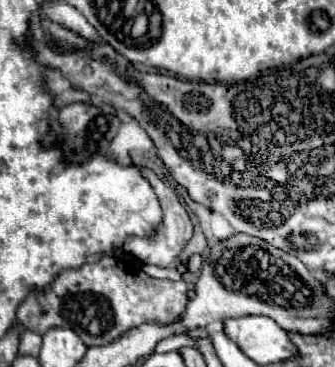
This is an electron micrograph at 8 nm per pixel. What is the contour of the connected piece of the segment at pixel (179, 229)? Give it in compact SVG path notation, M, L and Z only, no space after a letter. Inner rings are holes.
M142 169L144 177L152 183L158 199L160 199L160 205L162 205L162 211L164 211L164 219L162 219L162 225L156 229L156 235L146 239L146 237L128 237L126 243L124 243L124 251L128 255L134 255L136 259L140 259L142 263L146 265L158 265L158 267L170 267L176 257L180 255L180 251L186 247L186 243L190 241L192 237L192 221L186 213L186 209L182 207L182 203L178 201L176 193L172 191L172 187L168 187L154 171L150 169Z

